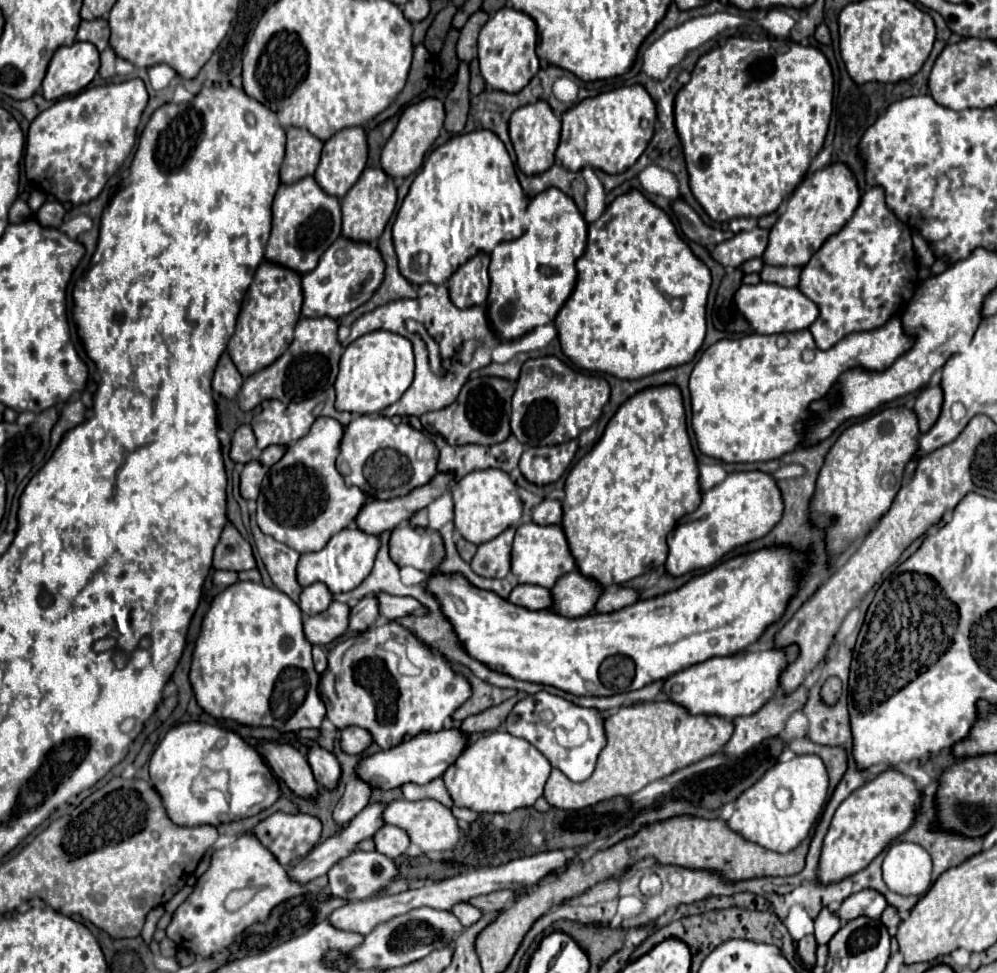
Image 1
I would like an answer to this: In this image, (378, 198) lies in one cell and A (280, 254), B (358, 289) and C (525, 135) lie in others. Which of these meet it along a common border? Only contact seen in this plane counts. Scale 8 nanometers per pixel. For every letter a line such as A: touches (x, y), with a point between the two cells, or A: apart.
A: touches (341, 216)
B: touches (357, 240)
C: apart

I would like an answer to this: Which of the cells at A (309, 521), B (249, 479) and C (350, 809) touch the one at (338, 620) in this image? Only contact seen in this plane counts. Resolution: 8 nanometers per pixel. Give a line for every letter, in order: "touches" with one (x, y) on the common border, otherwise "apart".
A: apart
B: apart
C: apart

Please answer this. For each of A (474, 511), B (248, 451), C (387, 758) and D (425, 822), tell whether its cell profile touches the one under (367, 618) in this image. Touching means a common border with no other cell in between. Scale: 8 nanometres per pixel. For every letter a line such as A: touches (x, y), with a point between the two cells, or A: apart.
A: apart
B: apart
C: apart
D: apart

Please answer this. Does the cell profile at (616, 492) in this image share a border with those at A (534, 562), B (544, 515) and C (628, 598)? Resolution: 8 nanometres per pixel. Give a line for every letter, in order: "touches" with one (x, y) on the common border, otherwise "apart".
A: touches (569, 546)
B: touches (562, 512)
C: touches (613, 584)

